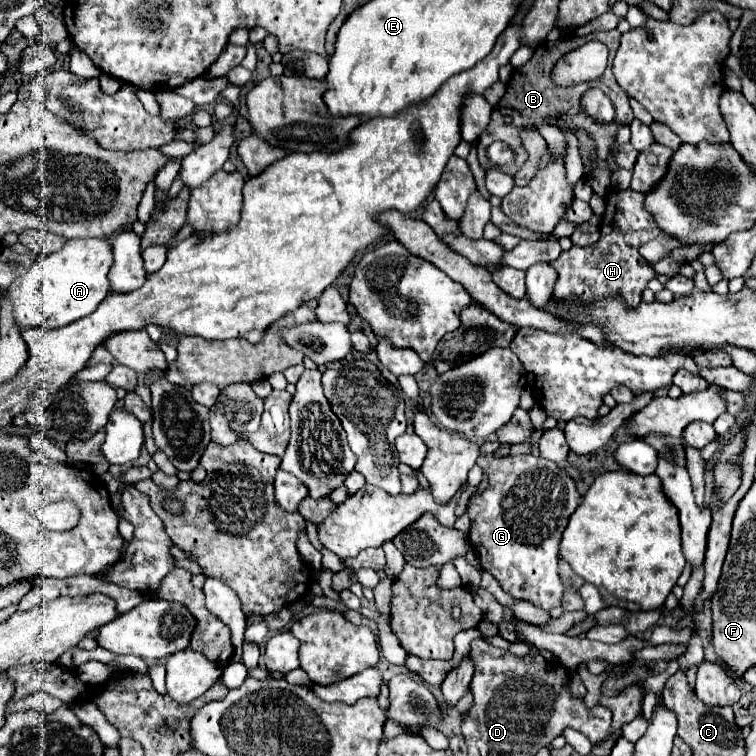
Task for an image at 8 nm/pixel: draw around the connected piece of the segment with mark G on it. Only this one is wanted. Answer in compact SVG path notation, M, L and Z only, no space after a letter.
M483 454L477 458L477 464L485 474L489 474L487 490L469 500L469 540L473 550L481 554L481 568L491 572L499 580L501 588L511 596L549 612L561 604L563 596L563 582L559 580L559 542L571 514L581 502L577 482L571 480L571 476L567 476L567 472L563 472L563 468L555 466L551 460L531 454L515 458L495 458L493 454Z

